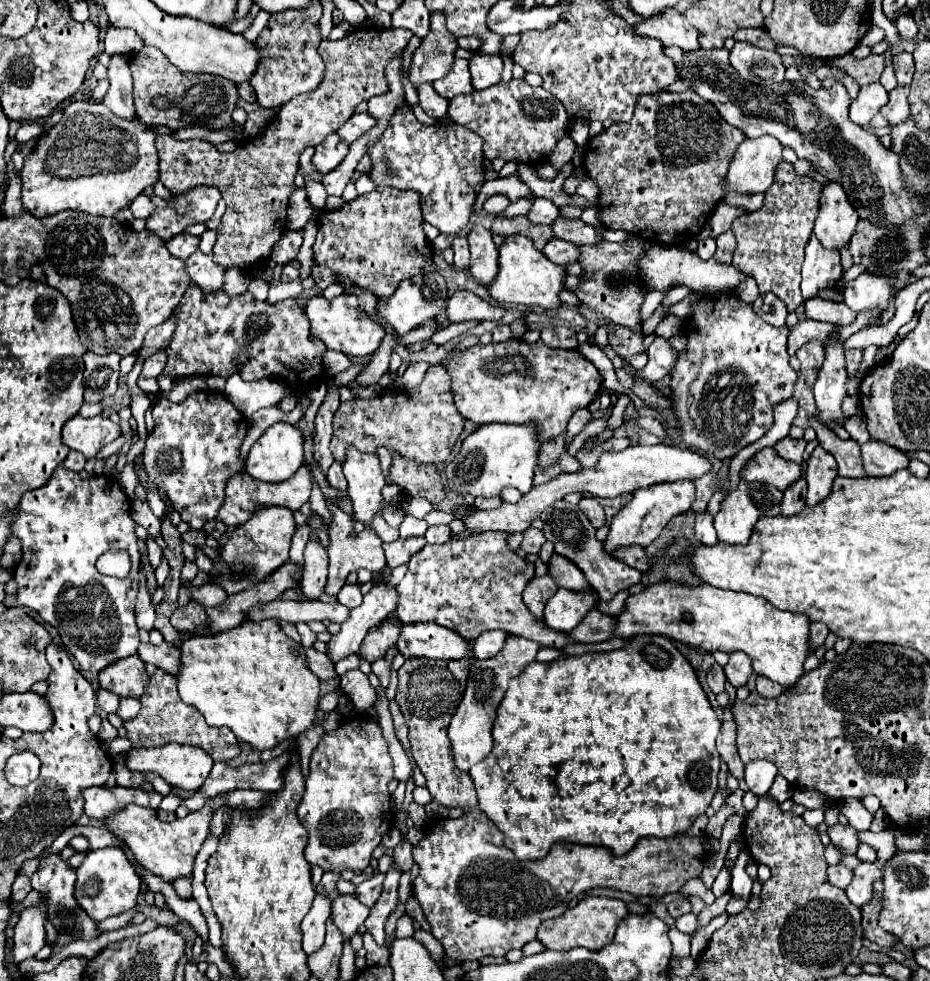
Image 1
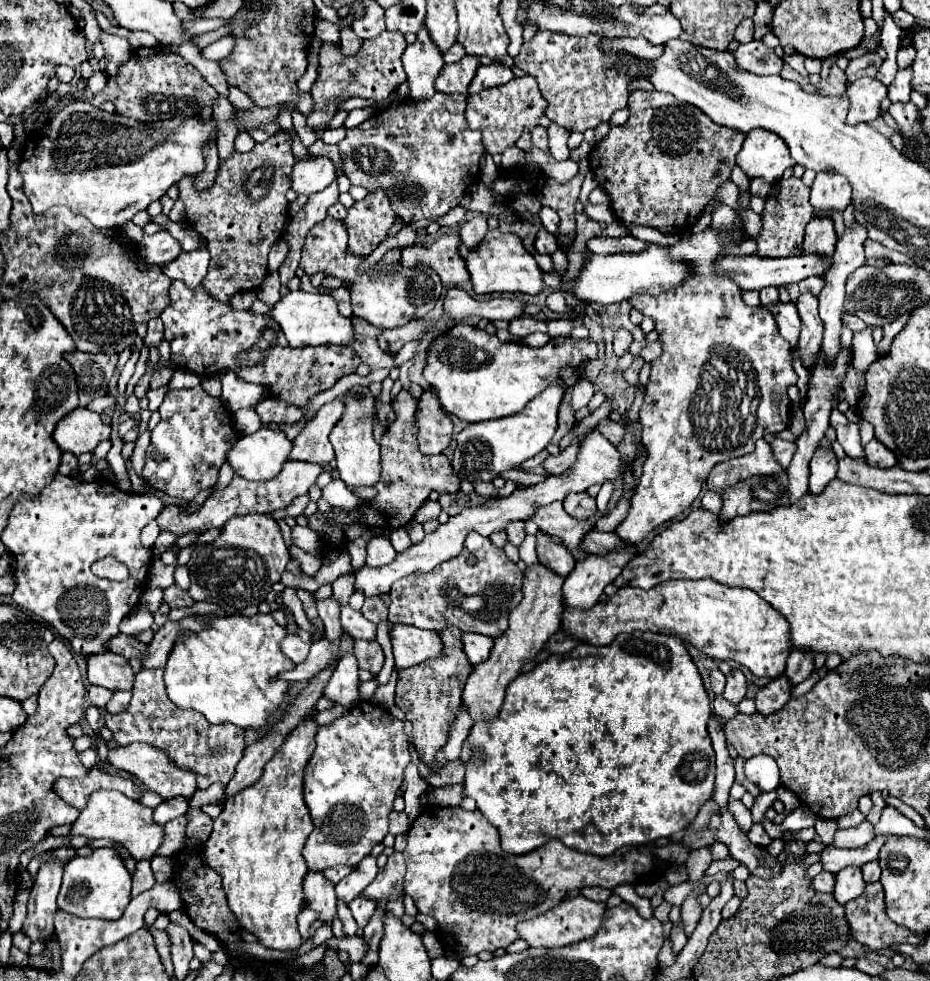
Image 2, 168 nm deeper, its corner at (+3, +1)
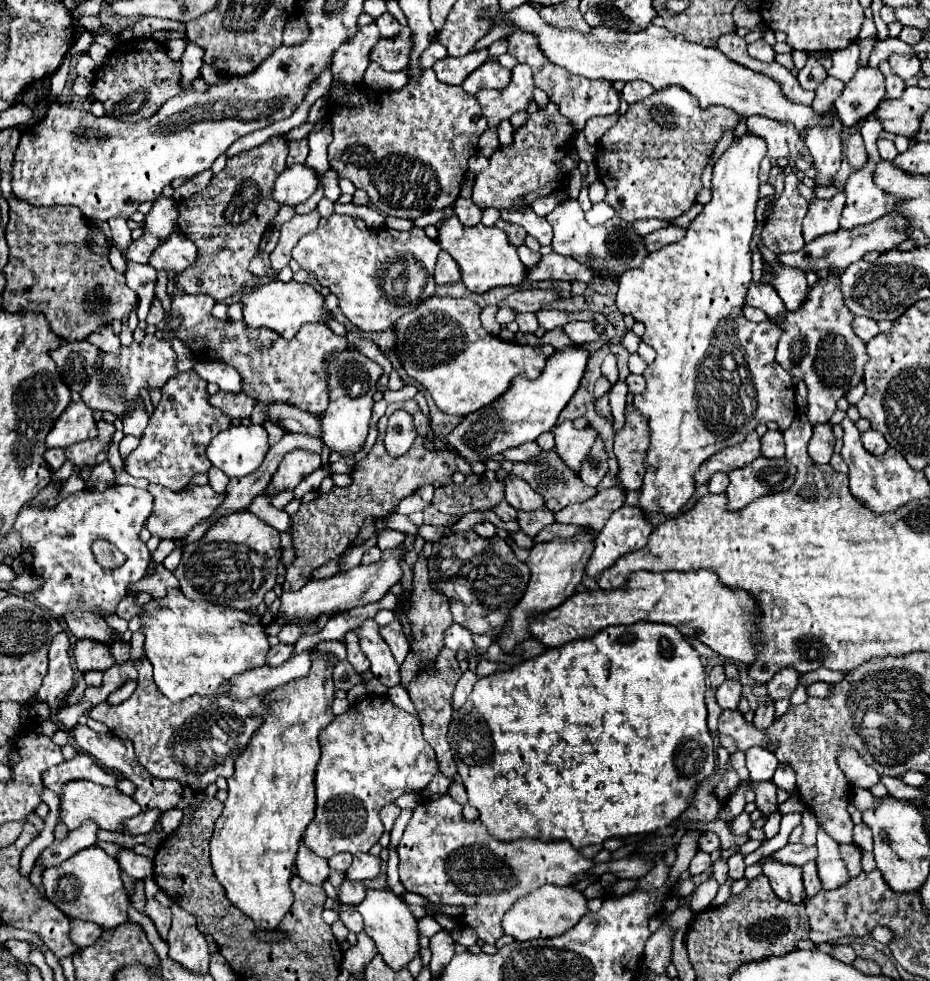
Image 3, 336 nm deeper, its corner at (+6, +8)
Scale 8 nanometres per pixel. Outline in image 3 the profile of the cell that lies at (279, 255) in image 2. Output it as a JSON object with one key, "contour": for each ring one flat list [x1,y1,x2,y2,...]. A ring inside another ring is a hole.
{"contour":[[261,254,255,256,255,258,251,260,251,264,249,264,251,272,253,272,255,276,263,278,263,280,267,278,267,266,269,266,269,256,267,256,267,254,263,254,263,258,261,258]]}

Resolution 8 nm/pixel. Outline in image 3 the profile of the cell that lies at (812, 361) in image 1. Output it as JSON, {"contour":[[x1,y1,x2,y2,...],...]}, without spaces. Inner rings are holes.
{"contour":[[785,264,769,266,767,270,763,270,761,282,771,284,779,292,783,304,787,304,787,310,797,310,803,298,807,296,807,288,809,288,805,274,799,268]]}

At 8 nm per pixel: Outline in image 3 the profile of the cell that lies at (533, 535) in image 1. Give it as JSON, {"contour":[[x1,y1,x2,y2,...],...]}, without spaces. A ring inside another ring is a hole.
{"contour":[[501,500,501,502,493,508,493,512,495,512,503,522,509,522,509,520,515,520,515,518,517,518,517,510,511,508,511,504,507,504,505,500]]}

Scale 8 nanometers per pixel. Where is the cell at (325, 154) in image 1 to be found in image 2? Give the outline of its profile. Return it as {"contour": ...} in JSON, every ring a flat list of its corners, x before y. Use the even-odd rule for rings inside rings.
{"contour":[[310,157,298,161,292,171,292,189,302,195,312,195,328,187,336,179,334,163,328,157]]}

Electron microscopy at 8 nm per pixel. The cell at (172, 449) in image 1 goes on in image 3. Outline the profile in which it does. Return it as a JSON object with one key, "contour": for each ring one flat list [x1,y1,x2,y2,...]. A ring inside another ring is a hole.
{"contour":[[193,370,177,374,161,388,161,394,163,396,149,418,139,446,125,458,125,470,135,478,149,480,149,484,183,490,195,474,211,468,205,448,213,436,231,426,231,418,209,404,207,382]]}

